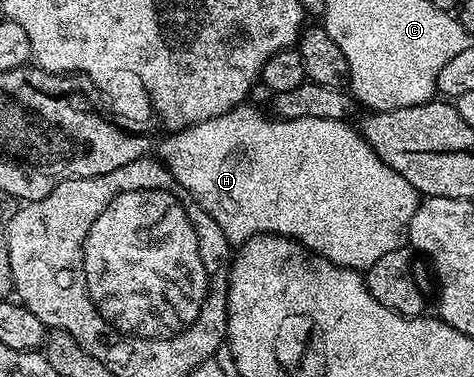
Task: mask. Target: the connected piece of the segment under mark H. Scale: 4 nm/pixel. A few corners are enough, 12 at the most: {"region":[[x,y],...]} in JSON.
{"region":[[238,106],[158,148],[230,245],[367,270],[419,193],[352,123]]}

